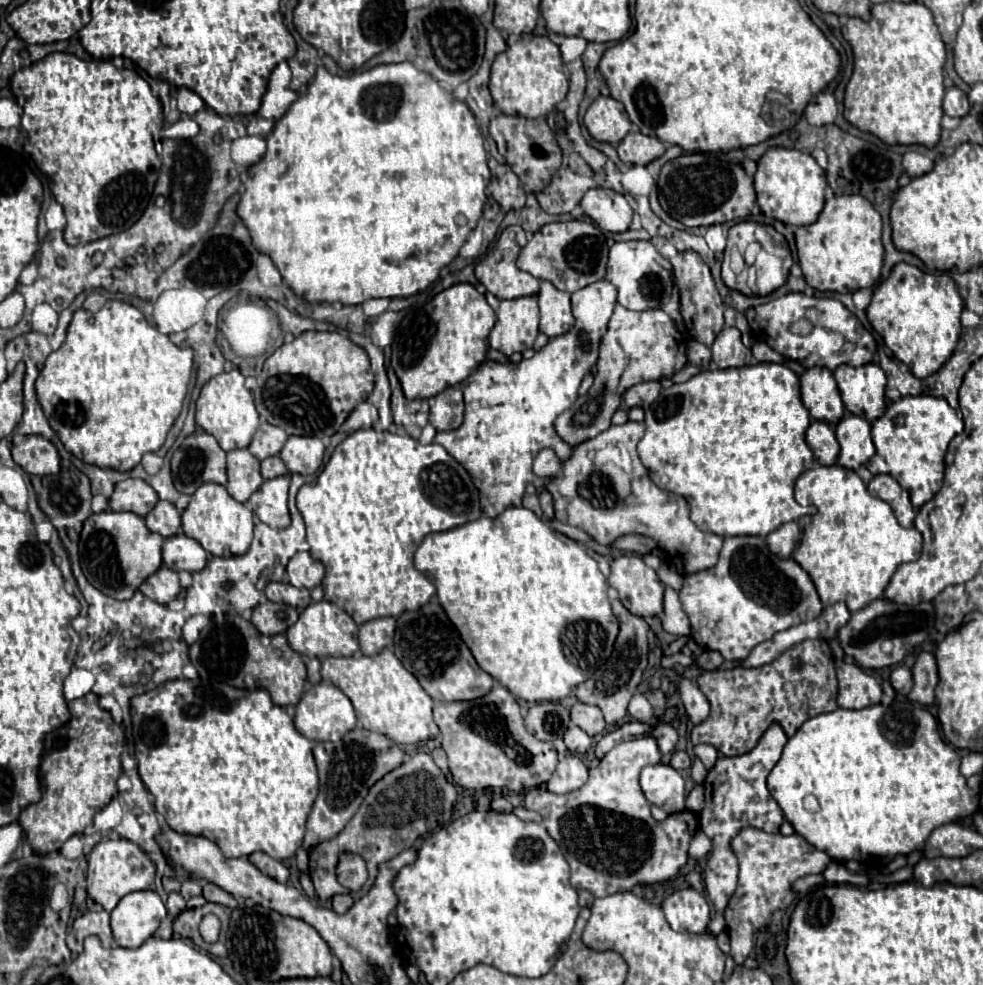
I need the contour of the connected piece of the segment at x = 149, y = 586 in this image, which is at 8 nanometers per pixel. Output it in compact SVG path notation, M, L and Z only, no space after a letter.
M164 565L140 585L140 591L160 605L168 605L172 599L176 599L180 589L182 587L178 583L178 573Z

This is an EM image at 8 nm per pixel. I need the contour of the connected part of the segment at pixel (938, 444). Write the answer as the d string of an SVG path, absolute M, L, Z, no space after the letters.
M932 395L902 397L894 401L886 413L872 423L872 439L876 455L870 459L868 469L878 475L892 475L902 489L910 493L914 509L920 509L942 487L944 481L944 455L946 447L958 433L964 431L964 421L946 399Z

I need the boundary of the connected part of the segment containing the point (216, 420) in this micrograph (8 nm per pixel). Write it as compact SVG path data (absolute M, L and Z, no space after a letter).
M234 367L228 373L220 373L212 377L200 391L200 397L196 401L196 423L210 435L220 441L220 447L224 451L248 447L260 421L258 411L254 407L252 393L244 387L244 375Z

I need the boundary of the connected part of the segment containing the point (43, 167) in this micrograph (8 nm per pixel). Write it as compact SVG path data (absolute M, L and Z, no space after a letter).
M50 53L50 55L46 55L42 61L16 71L11 78L10 85L17 103L19 105L24 103L24 105L20 105L24 109L22 125L20 125L22 135L24 135L24 151L30 153L34 157L36 165L40 167L40 171L44 171L50 177L50 191L54 193L56 201L62 203L62 207L64 207L64 215L68 219L68 225L64 229L66 243L68 245L90 243L90 241L96 241L96 239L102 239L102 237L130 229L142 217L146 205L150 203L152 193L154 193L154 183L156 183L156 177L158 177L158 171L160 171L160 165L162 165L160 157L156 153L155 140L152 134L158 134L163 128L163 108L160 99L152 95L150 85L132 69L116 69L111 60L85 61L78 59L76 55L70 55L70 53Z

